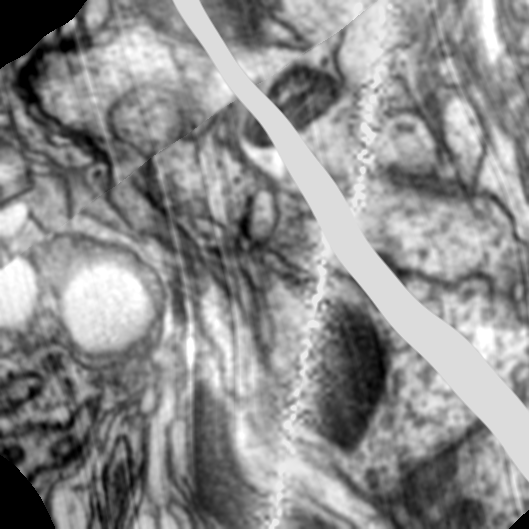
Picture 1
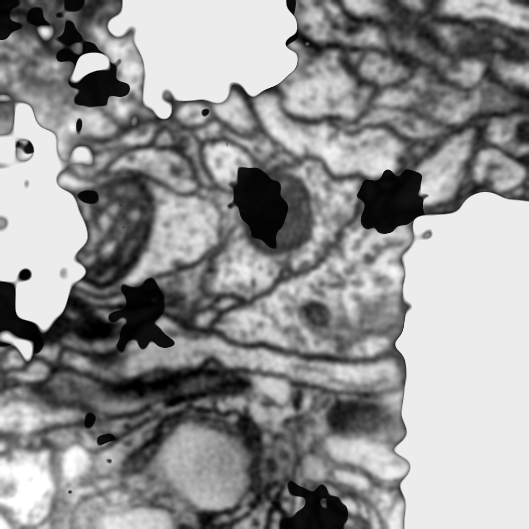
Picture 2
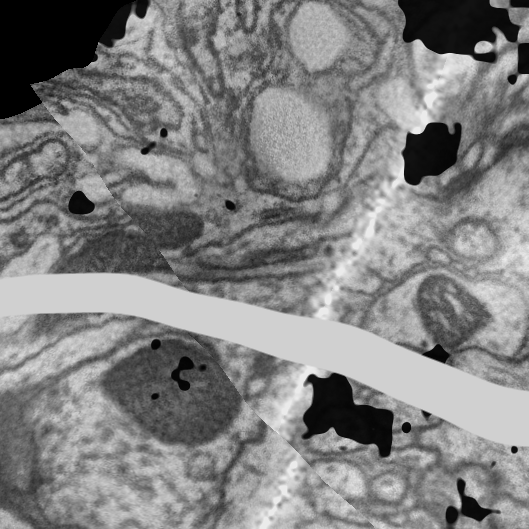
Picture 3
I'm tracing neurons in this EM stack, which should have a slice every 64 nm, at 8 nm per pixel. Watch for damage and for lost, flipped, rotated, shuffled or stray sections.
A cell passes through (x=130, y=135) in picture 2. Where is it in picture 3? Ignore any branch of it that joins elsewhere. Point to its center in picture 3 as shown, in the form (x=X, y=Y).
(x=416, y=457)

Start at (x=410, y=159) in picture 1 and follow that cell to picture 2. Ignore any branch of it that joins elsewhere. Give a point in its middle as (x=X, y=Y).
(x=228, y=166)

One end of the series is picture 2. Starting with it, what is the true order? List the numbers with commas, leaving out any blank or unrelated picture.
2, 3, 1

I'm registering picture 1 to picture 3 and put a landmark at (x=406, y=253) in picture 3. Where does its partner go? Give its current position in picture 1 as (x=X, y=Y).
(x=220, y=168)

